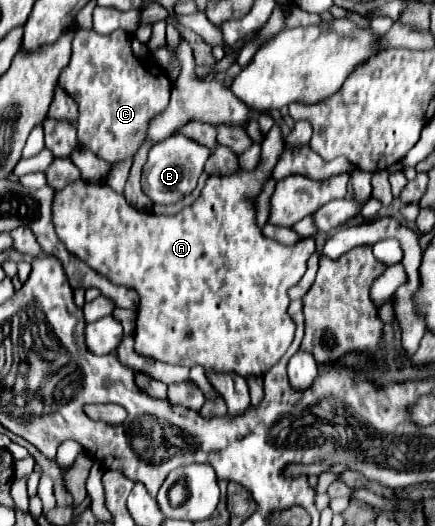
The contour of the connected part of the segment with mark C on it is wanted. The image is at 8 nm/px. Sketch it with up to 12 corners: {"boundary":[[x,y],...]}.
{"boundary":[[77,30],[59,86],[79,144],[137,152],[171,80],[133,36]]}

